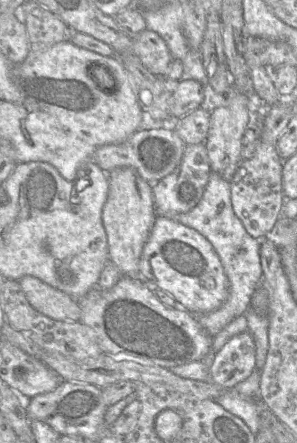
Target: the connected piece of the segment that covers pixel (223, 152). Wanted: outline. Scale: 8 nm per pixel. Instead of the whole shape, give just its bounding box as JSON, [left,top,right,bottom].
[205,92,249,182]

